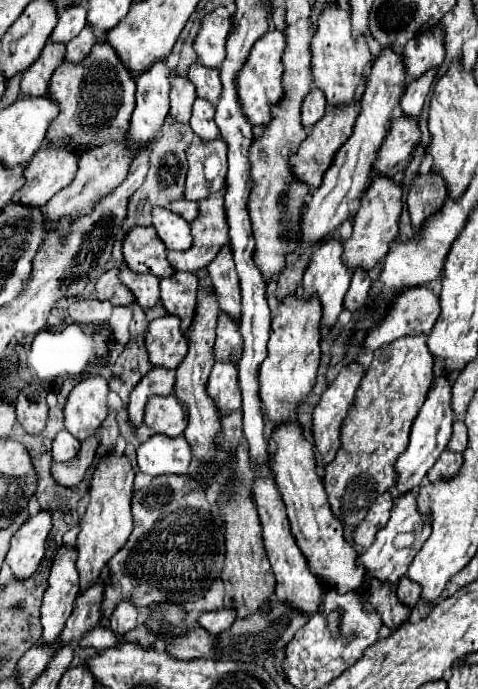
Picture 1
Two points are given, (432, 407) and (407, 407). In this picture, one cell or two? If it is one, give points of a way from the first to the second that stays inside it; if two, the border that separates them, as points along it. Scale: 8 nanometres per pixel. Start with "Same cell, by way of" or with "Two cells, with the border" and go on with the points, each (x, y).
Two cells, with the border (397, 461), (408, 448), (414, 419), (419, 415), (418, 411), (422, 408), (422, 403), (426, 400), (426, 395), (433, 385), (435, 377)

